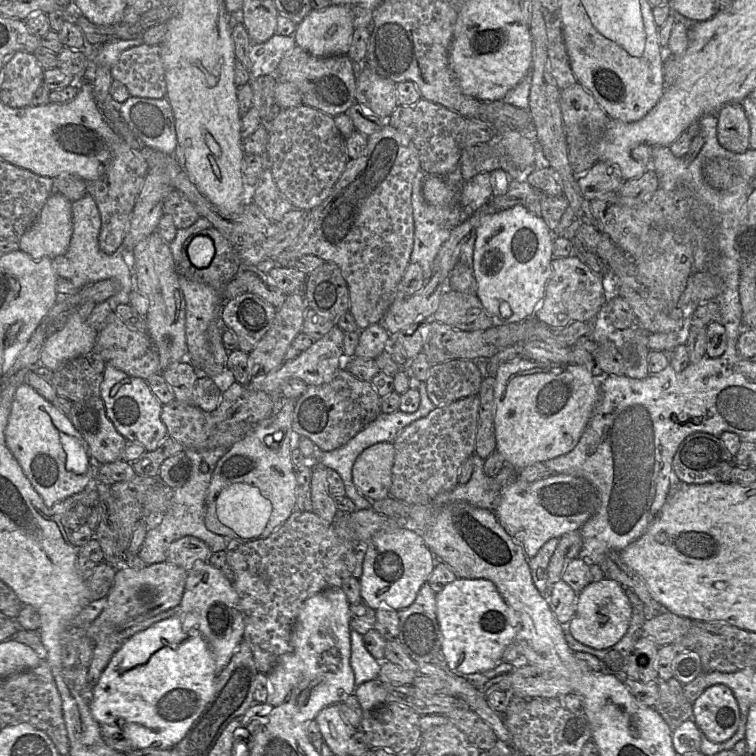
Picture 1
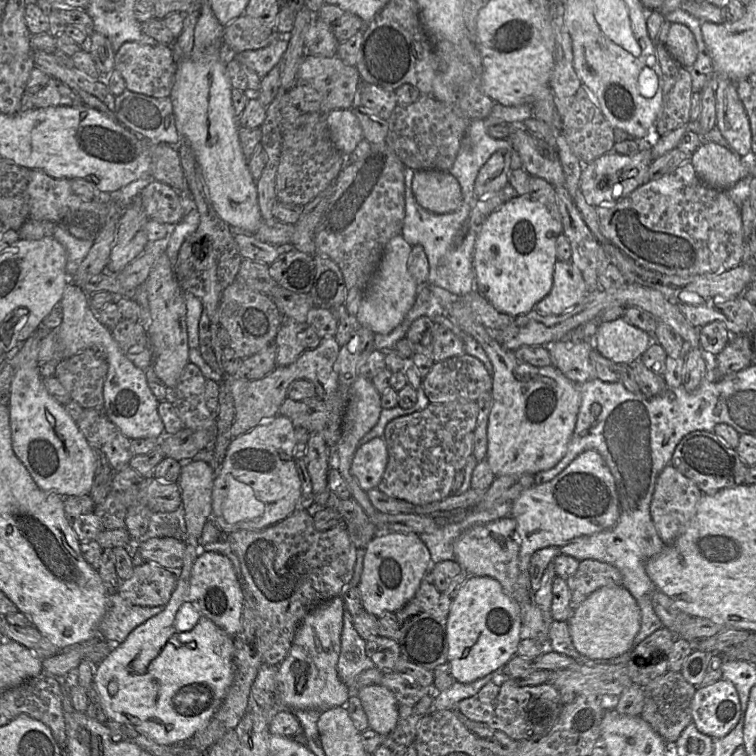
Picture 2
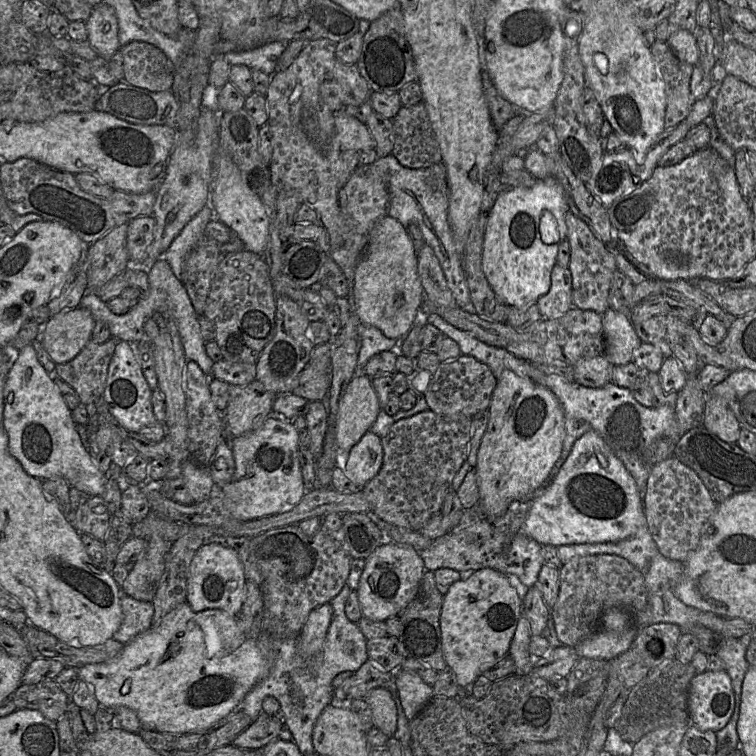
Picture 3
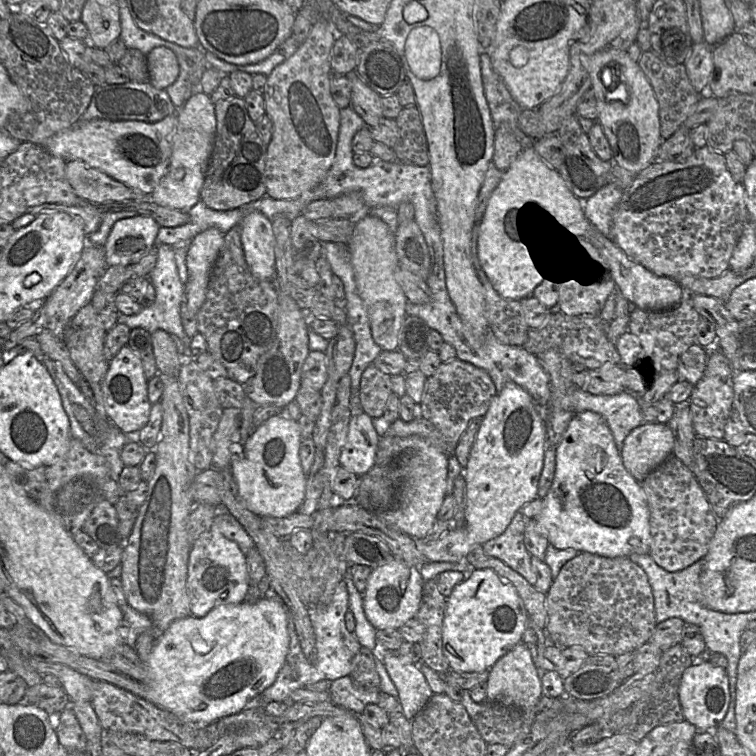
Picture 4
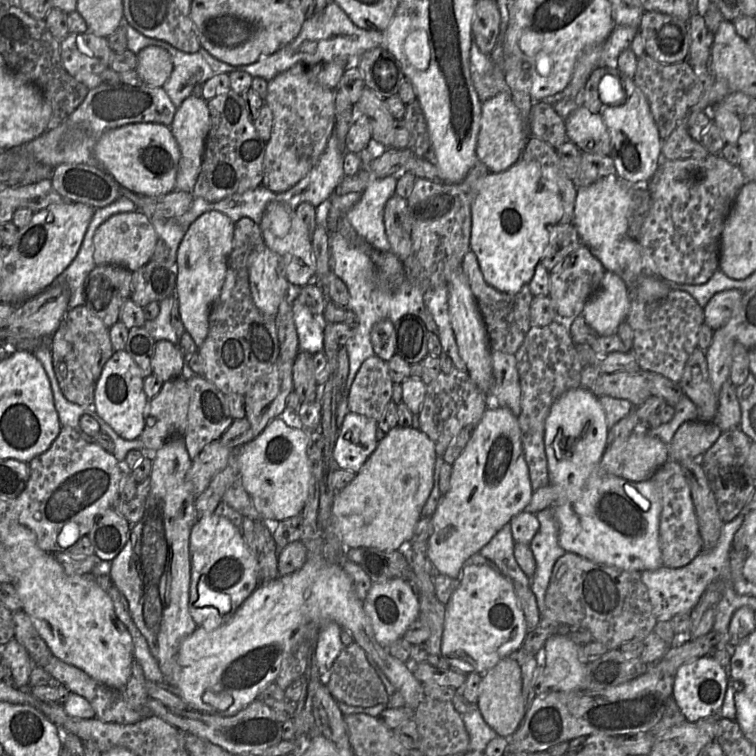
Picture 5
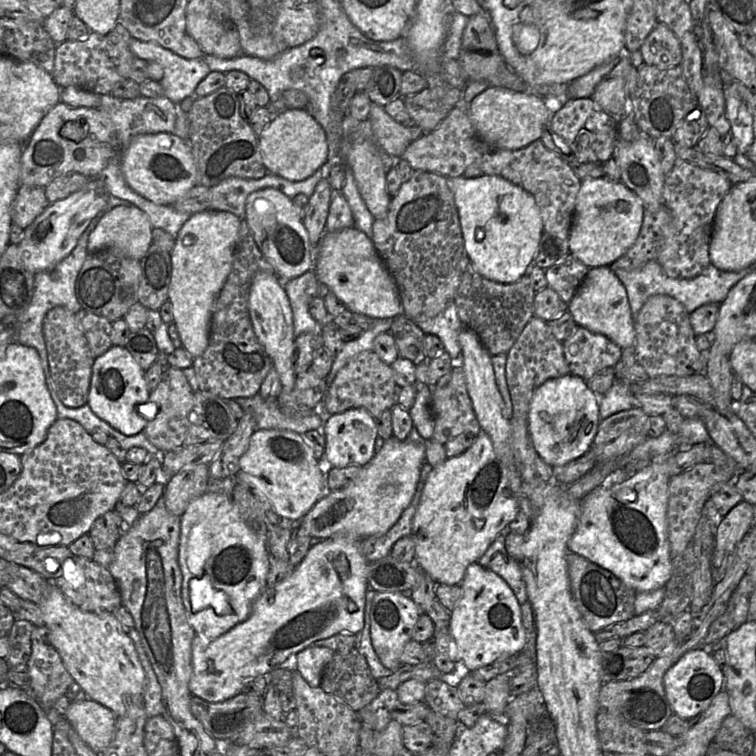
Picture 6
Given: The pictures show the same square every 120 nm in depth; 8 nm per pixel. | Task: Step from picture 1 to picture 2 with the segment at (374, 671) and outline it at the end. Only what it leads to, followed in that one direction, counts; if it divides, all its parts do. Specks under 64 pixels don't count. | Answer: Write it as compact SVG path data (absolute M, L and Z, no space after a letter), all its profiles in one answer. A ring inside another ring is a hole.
M344 603L341 651L337 662L337 672L342 682L350 686L355 677L375 664L366 654L366 640L356 631L353 616Z

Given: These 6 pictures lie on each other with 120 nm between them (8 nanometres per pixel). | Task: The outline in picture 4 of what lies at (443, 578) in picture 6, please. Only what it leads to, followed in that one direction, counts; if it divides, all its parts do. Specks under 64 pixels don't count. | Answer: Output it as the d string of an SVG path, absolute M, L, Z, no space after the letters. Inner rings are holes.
M508 382L504 388L496 393L492 399L488 410L483 416L481 425L477 431L475 440L470 450L469 458L466 467L463 469L463 476L466 483L466 504L465 504L465 524L461 528L451 528L445 535L443 535L438 541L424 541L422 539L415 539L415 544L418 550L424 555L424 557L431 562L460 562L462 558L465 558L468 552L474 545L482 545L490 539L493 539L500 535L507 525L510 523L514 514L526 503L534 500L538 497L537 488L540 474L543 468L544 460L544 441L545 441L545 427L543 421L535 407L532 397L521 387L513 382Z

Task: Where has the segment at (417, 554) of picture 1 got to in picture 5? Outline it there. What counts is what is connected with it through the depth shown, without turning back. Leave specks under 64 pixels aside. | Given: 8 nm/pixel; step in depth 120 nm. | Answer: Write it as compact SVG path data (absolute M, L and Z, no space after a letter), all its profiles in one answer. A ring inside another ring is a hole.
M404 578L374 582L363 599L363 606L370 619L376 640L381 645L388 647L393 641L403 637L408 627L419 617L419 592L414 590Z

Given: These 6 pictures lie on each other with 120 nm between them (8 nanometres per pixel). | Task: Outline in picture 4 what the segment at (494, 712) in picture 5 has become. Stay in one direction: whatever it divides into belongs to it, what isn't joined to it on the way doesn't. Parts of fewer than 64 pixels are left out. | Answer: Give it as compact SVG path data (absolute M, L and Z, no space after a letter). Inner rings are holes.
M523 642L499 658L488 671L486 701L497 702L520 710L534 708L542 697L539 675L530 651Z

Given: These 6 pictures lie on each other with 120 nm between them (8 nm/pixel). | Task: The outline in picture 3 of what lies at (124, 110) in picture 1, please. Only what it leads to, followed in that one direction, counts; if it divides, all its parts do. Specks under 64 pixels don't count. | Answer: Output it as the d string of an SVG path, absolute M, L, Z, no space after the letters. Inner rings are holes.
M125 81L112 87L100 87L95 110L109 113L119 119L138 125L167 125L177 130L177 112L179 101L172 91L152 92Z

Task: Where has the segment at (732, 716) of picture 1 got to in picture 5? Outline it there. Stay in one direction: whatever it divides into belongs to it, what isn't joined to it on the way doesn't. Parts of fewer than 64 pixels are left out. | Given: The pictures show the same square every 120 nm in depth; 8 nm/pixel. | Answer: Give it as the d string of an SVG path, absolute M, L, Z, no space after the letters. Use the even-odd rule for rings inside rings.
M703 656L681 665L674 675L672 696L685 719L695 722L719 713L727 691L725 669L714 657Z

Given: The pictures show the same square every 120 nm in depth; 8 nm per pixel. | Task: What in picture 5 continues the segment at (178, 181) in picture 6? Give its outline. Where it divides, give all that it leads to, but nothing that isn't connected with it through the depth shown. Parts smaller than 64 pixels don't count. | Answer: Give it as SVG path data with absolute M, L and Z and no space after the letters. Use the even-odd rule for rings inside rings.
M132 123L112 128L101 135L93 151L101 168L110 173L122 188L147 196L159 196L175 189L180 149L170 126L160 123Z

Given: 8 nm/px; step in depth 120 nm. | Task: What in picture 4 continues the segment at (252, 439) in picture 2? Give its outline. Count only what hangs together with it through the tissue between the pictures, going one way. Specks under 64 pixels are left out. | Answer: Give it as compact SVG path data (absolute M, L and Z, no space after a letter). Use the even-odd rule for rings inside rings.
M274 416L256 428L245 443L243 452L233 455L230 469L238 486L239 496L246 507L262 518L283 518L295 513L304 501L307 476L304 475L299 457L302 442L299 423Z

